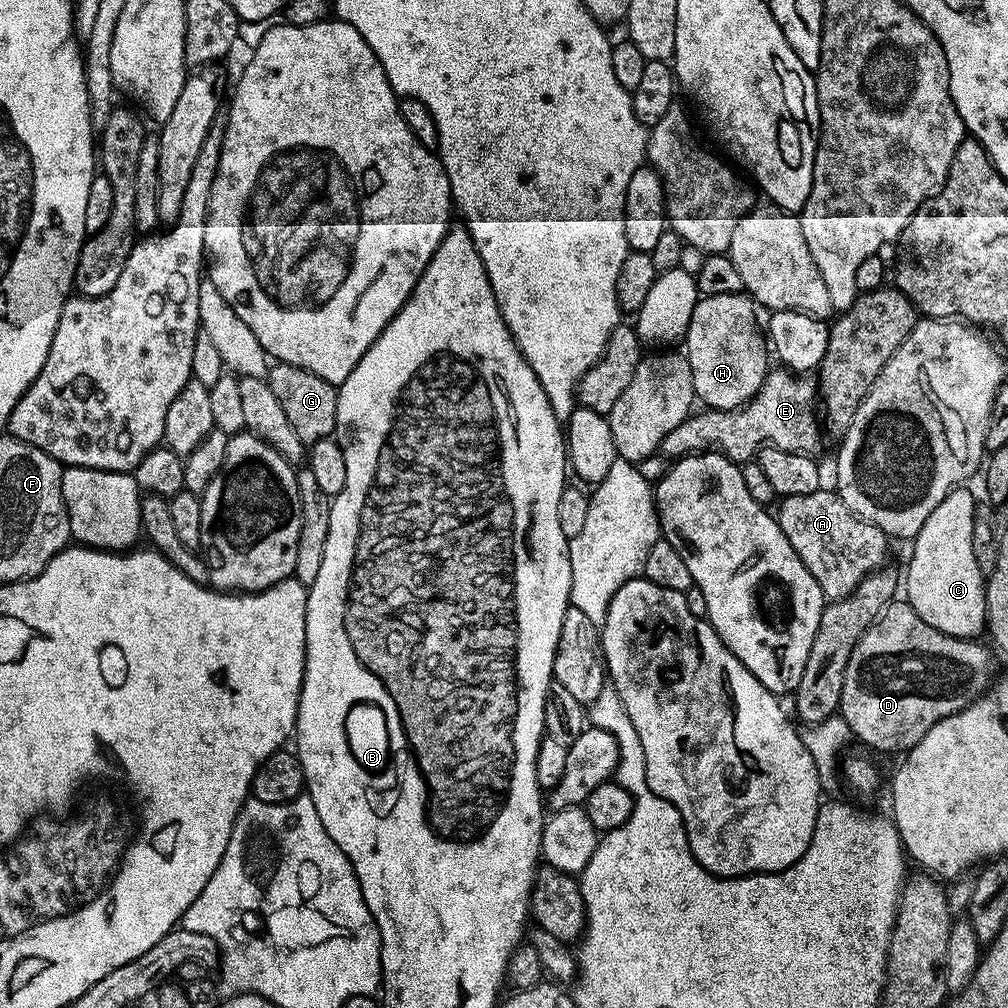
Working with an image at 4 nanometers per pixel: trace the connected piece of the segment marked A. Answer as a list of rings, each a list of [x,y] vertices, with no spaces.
[[[821,490],[814,494],[794,494],[783,497],[779,504],[780,509],[775,509],[774,515],[782,534],[786,534],[790,546],[794,546],[794,550],[798,554],[798,558],[802,558],[806,570],[810,570],[810,574],[814,574],[818,586],[829,601],[846,598],[862,582],[862,578],[866,578],[877,568],[885,567],[887,560],[884,559],[888,556],[890,537],[878,525],[854,515],[846,506],[846,502],[842,502],[839,492]]]

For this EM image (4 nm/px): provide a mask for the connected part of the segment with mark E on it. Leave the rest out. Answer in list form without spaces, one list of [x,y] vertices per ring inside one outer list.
[[[776,366],[768,372],[761,388],[748,403],[728,411],[701,410],[688,415],[659,446],[661,453],[679,458],[705,450],[719,450],[730,460],[751,461],[765,446],[787,452],[816,454],[822,437],[822,420],[818,415],[818,384],[804,374]]]

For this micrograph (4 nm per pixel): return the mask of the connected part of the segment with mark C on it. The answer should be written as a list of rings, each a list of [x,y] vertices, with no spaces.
[[[967,487],[953,488],[950,494],[926,518],[922,530],[915,536],[912,548],[912,569],[906,572],[906,588],[908,584],[907,603],[920,615],[922,622],[934,626],[934,630],[945,632],[951,636],[963,636],[965,638],[976,638],[985,631],[988,618],[988,607],[984,597],[986,587],[985,573],[980,571],[978,562],[974,558],[974,510],[978,503],[968,493]]]

